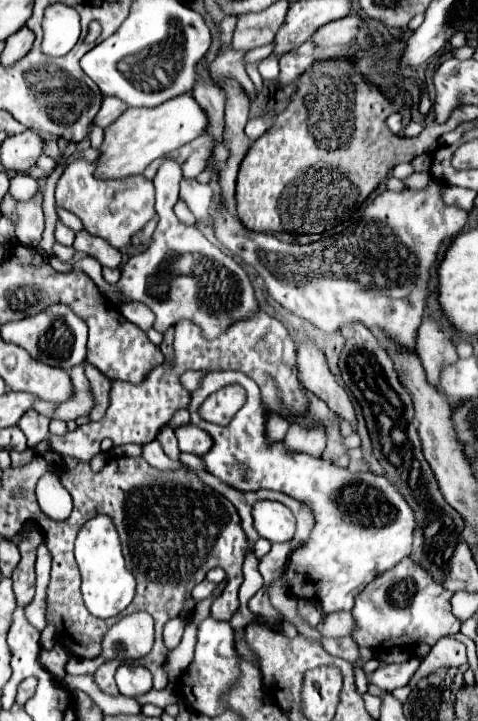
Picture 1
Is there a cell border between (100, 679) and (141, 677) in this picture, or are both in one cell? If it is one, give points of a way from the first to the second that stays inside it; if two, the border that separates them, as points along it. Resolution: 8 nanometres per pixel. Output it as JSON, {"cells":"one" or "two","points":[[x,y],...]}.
{"cells":"two","points":[[120,694],[115,680],[115,674],[117,668],[119,668],[119,666],[121,666],[123,662]]}

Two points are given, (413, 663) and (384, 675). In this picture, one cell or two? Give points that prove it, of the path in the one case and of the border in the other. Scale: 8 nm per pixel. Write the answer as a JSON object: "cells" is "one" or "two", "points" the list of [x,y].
{"cells":"one","points":[[387,681]]}

